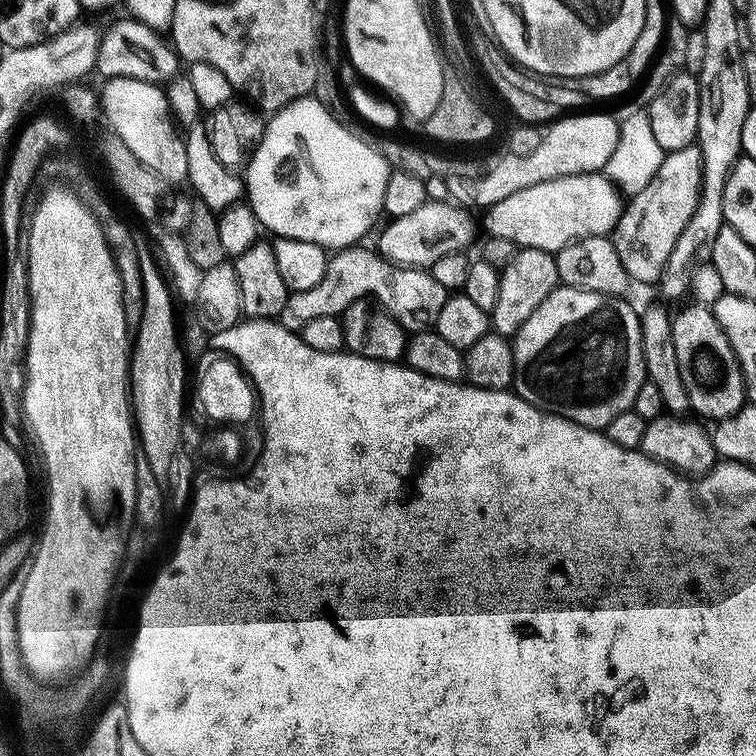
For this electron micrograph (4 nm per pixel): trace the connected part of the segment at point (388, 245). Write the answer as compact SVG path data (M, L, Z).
M429 199L427 204L418 206L414 214L402 214L387 221L384 233L380 236L378 250L394 264L407 264L427 269L442 254L463 252L468 243L476 236L476 224L472 221L473 213L469 209L445 200Z

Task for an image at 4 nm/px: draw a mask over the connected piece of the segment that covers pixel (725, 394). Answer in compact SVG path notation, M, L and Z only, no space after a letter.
M699 302L691 303L685 303L685 308L672 317L672 341L674 351L678 353L678 370L682 370L682 386L686 386L689 409L705 421L719 422L744 407L744 375L722 326L718 326L718 318L714 318L711 307Z

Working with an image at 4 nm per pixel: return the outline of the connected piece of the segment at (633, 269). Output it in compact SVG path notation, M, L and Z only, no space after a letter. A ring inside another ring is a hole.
M690 143L682 150L667 153L662 166L658 166L658 174L654 174L642 190L631 193L629 200L632 201L623 205L616 227L610 233L614 250L618 250L622 266L626 266L629 281L652 285L659 281L670 250L674 250L674 242L678 242L678 234L686 230L686 222L690 222L698 206L701 182L700 149Z

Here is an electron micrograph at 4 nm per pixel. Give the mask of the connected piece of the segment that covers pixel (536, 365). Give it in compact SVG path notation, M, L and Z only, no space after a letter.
M557 286L512 340L516 395L530 406L597 430L607 429L618 414L629 411L646 373L640 312L626 301L594 290Z

